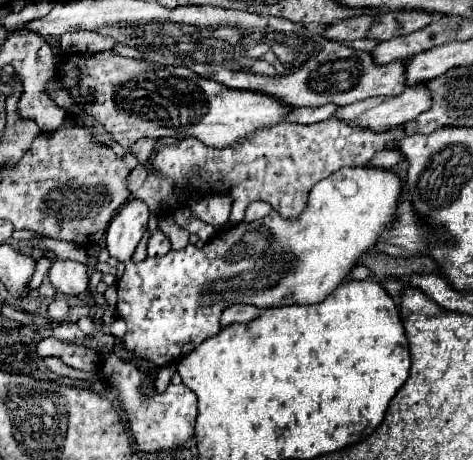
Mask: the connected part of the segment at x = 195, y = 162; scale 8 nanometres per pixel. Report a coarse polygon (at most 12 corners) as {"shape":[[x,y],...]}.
{"shape":[[337,117],[263,129],[235,147],[161,145],[127,177],[161,217],[207,193],[289,221],[341,167],[397,149]]}

